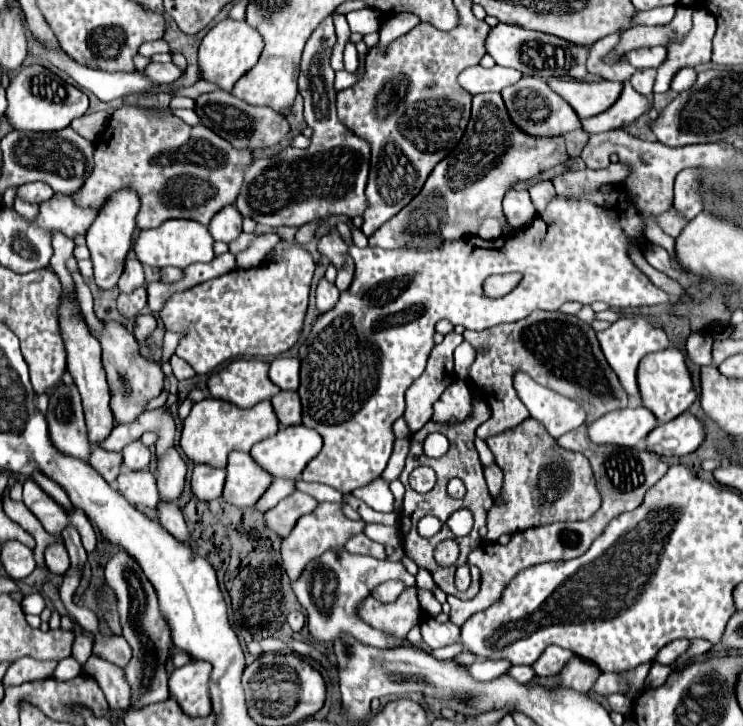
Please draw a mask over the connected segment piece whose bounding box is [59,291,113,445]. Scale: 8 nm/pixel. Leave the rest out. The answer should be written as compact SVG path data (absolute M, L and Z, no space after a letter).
M63 291L61 305L59 305L59 327L61 327L61 337L63 337L63 343L65 343L65 353L67 353L67 371L71 373L71 377L73 377L73 381L75 381L79 393L81 393L81 399L83 399L83 411L85 411L85 421L87 421L87 429L89 429L89 441L93 445L97 445L113 429L113 413L109 409L111 393L109 393L105 369L101 365L101 345L91 335L87 323L83 321L79 301L77 301L77 293Z

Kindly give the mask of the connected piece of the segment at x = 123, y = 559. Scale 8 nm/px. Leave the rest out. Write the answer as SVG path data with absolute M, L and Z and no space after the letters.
M119 549L107 563L107 585L117 593L119 615L121 615L121 623L123 623L123 637L133 647L133 659L131 659L129 667L125 667L127 681L133 689L131 707L143 707L143 705L165 701L169 697L165 663L171 655L171 645L169 645L171 629L159 609L157 593L155 593L153 585L147 581L145 573L137 565L137 561L133 557L129 557L129 553L125 553L123 549Z

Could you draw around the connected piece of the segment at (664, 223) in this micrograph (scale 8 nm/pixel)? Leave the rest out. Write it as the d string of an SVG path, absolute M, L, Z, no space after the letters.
M671 207L669 211L657 215L655 221L657 221L657 225L659 225L667 235L671 235L671 237L679 237L679 233L681 233L681 231L685 229L685 225L689 223L687 219L683 219L683 215L681 215L675 207Z

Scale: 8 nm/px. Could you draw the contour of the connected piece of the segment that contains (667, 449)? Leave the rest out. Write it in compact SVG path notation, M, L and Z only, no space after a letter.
M681 413L669 423L659 423L647 437L647 451L659 457L683 457L697 451L707 439L707 425L691 415Z

